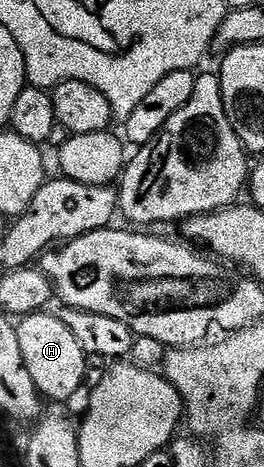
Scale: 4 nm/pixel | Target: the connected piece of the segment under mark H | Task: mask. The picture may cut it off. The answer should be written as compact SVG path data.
M49 311L27 313L16 321L18 343L22 347L22 359L26 359L26 371L30 371L30 379L45 397L53 397L53 402L64 403L80 389L84 381L84 348L74 339L74 331L65 323L63 316L56 317Z

